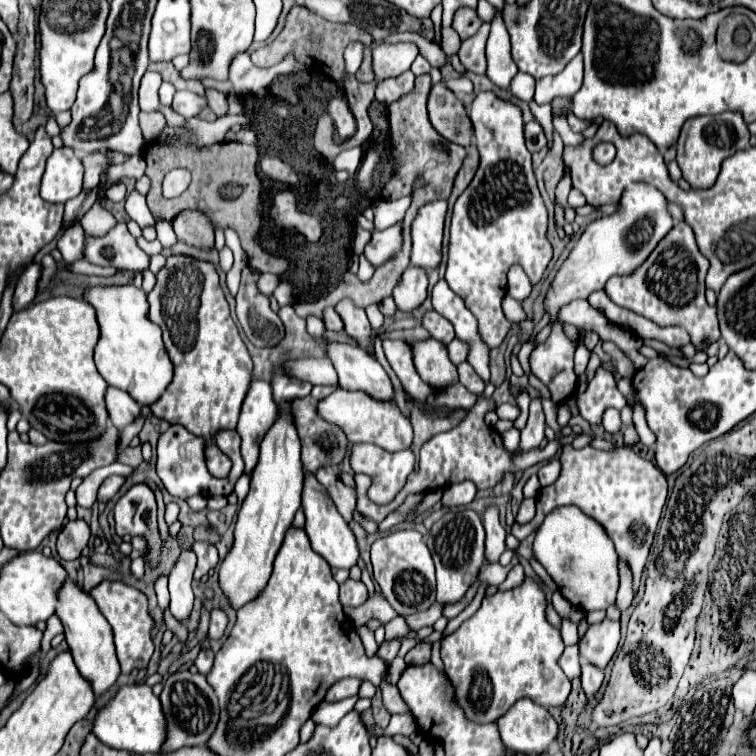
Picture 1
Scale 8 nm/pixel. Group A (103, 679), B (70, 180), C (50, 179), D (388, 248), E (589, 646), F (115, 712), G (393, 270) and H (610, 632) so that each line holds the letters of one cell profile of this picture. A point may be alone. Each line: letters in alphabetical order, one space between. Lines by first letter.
A
B C
D
E H
F
G

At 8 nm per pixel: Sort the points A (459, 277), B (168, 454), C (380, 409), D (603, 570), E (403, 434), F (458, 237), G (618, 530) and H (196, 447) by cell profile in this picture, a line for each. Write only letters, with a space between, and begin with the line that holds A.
A F
B H
C E
D
G

